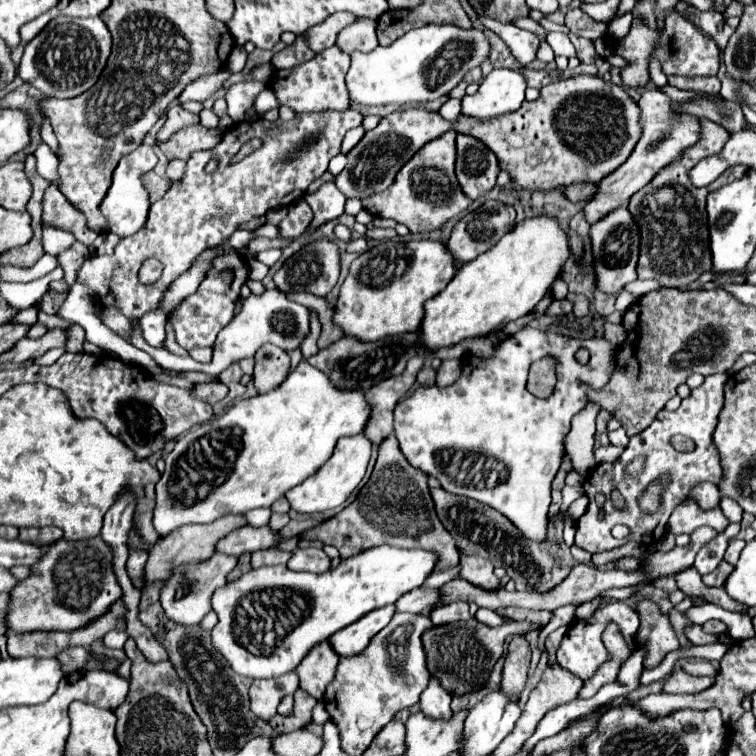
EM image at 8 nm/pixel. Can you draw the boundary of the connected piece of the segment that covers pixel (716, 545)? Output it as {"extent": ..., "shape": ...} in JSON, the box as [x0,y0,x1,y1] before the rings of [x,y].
{"extent":[694,522,740,576],"shape":[[[730,522],[728,524],[728,528],[722,532],[722,534],[718,534],[714,540],[710,540],[704,548],[700,548],[700,552],[696,554],[696,562],[694,562],[694,568],[704,576],[704,574],[708,574],[708,572],[712,572],[718,564],[720,564],[720,560],[722,560],[722,556],[724,556],[724,550],[726,550],[726,546],[728,546],[728,540],[730,538],[734,538],[736,534],[740,532],[740,524],[736,522]]]}

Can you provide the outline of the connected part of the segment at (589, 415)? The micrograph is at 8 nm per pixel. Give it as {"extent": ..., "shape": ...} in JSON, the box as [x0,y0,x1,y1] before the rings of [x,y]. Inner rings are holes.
{"extent":[564,404,600,476],"shape":[[[588,404],[582,408],[574,418],[568,436],[564,438],[564,450],[572,460],[572,466],[576,472],[582,476],[588,476],[594,466],[594,434],[596,434],[596,414],[600,406],[598,404]]]}

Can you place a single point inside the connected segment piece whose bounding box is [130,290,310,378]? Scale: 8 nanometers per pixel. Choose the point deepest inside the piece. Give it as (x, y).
(270, 317)

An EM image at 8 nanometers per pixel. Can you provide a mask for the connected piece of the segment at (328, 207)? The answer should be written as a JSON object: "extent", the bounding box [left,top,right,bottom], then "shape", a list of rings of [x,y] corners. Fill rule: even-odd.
{"extent":[306,182,344,232],"shape":[[[328,182],[324,186],[320,186],[318,192],[314,194],[306,194],[306,202],[310,204],[312,212],[314,212],[314,220],[310,222],[310,226],[306,228],[306,232],[314,232],[318,226],[338,218],[344,214],[344,194],[334,186],[334,182]]]}

